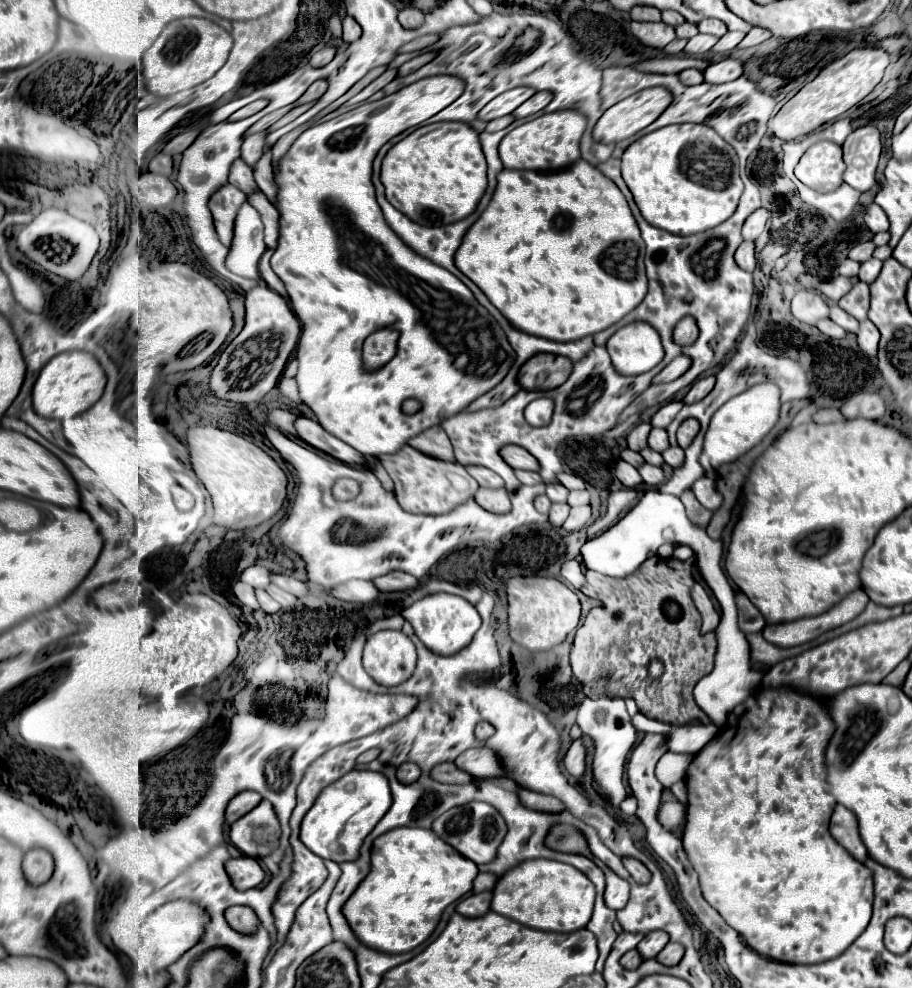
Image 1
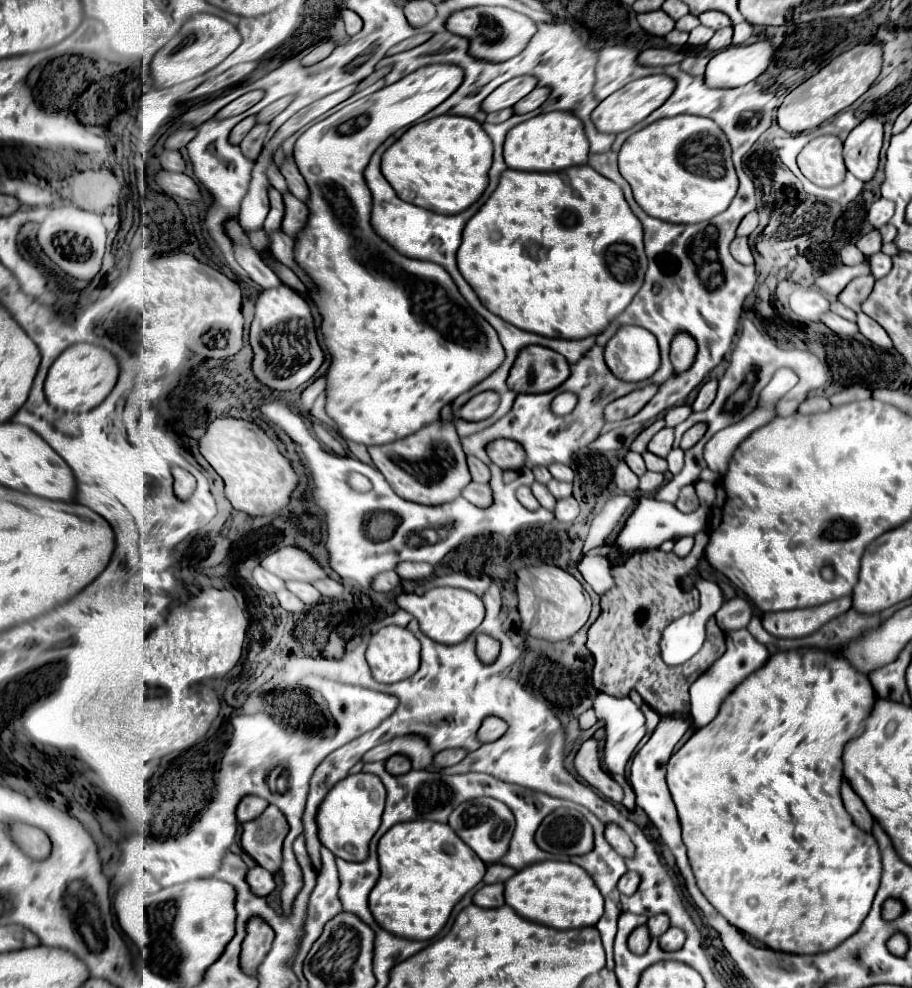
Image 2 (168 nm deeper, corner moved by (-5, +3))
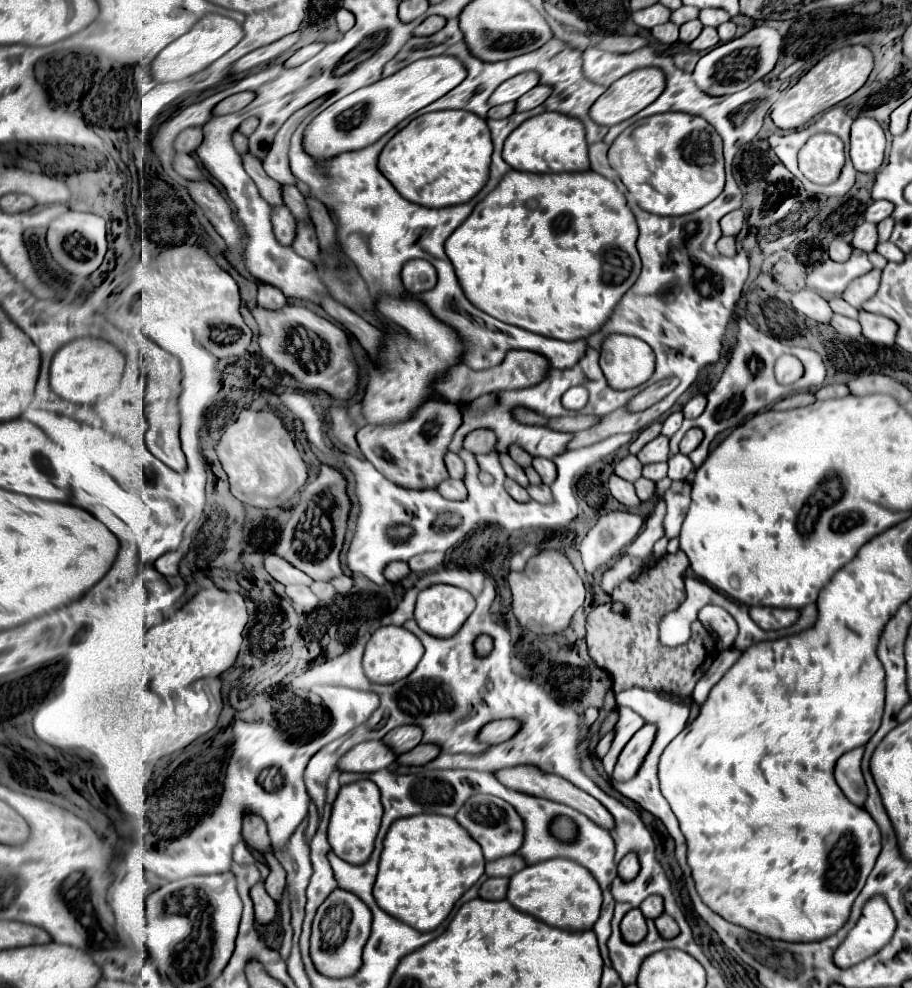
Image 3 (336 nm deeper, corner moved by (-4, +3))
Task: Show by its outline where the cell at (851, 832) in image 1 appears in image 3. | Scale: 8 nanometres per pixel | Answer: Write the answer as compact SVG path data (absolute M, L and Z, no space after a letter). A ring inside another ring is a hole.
M856 747L856 749L846 751L836 763L836 781L838 781L840 789L852 803L856 803L860 807L864 805L864 801L868 797L866 781L862 775L862 769L860 769L862 755L864 755L864 747Z

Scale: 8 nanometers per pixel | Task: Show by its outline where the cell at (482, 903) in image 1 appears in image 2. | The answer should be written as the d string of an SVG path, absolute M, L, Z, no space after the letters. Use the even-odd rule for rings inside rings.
M503 883L483 885L473 895L473 903L477 907L501 907L501 905L505 905L505 901L503 901Z

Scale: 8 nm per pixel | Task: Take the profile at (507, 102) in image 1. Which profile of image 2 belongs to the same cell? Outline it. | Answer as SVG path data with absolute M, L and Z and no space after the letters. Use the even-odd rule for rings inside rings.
M515 77L507 83L503 83L501 87L497 87L481 105L481 109L485 113L493 113L493 111L501 111L507 107L513 107L517 101L521 101L527 93L531 93L537 87L537 79L535 77Z

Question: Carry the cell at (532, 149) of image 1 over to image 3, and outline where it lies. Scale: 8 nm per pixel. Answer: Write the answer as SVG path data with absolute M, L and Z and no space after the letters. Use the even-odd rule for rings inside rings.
M552 111L530 117L520 127L516 127L504 143L502 157L512 169L528 173L562 173L590 169L584 125L574 117Z

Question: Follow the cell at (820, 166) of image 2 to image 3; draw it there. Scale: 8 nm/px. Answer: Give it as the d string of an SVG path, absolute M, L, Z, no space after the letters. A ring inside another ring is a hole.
M816 133L798 153L800 171L818 185L834 183L844 167L844 143L836 135Z

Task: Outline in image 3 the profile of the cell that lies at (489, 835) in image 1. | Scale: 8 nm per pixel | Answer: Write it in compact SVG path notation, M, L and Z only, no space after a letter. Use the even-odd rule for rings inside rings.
M474 795L456 813L456 821L480 843L486 861L506 857L516 853L524 843L524 823L518 811L500 797L494 795Z

